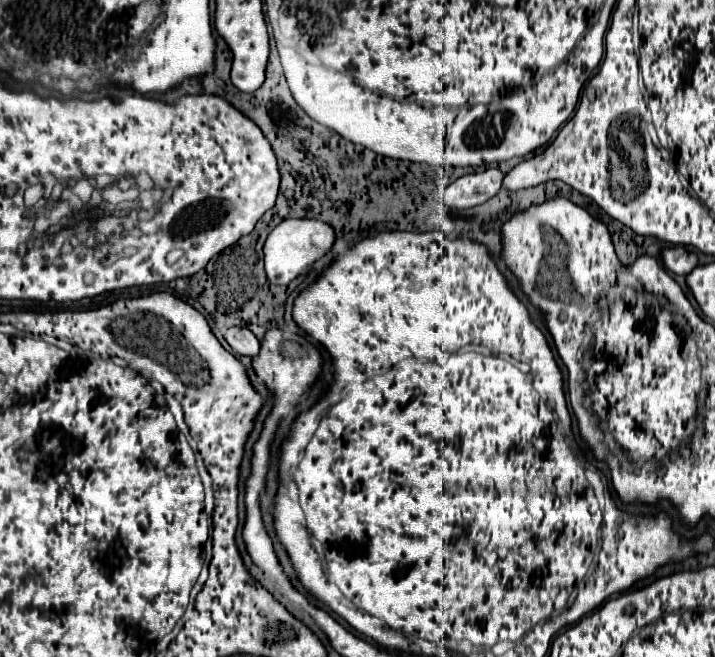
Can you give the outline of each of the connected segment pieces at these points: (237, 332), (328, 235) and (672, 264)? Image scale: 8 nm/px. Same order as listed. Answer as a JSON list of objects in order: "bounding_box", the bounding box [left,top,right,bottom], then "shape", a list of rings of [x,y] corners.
[{"bounding_box":[224,328,260,358],"shape":[[[230,328],[224,338],[228,340],[230,348],[240,356],[254,358],[260,352],[260,340],[246,328]]]},{"bounding_box":[264,220,336,284],"shape":[[[282,220],[266,238],[264,244],[264,264],[266,264],[266,274],[270,284],[288,284],[292,282],[304,268],[312,266],[314,260],[320,260],[328,250],[334,246],[336,234],[334,228],[326,222],[320,220]]]},{"bounding_box":[662,246,698,276],"shape":[[[678,246],[678,248],[664,250],[662,262],[664,262],[664,266],[670,272],[680,274],[680,276],[686,276],[686,274],[690,274],[698,266],[698,256],[696,256],[696,252],[690,252],[690,250]]]}]

